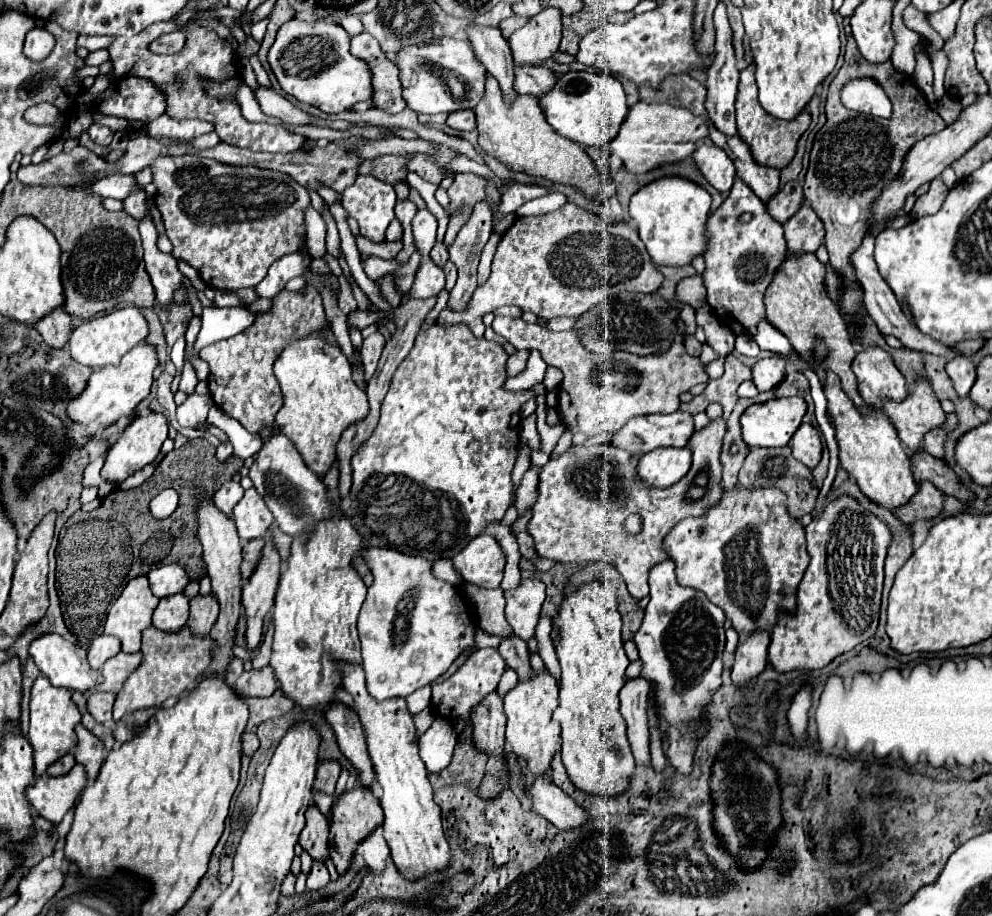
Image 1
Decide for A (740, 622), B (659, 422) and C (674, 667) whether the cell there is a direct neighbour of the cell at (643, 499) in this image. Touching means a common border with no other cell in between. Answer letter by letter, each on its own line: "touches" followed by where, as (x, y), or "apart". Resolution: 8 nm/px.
A: touches (685, 519)
B: touches (622, 449)
C: touches (649, 573)

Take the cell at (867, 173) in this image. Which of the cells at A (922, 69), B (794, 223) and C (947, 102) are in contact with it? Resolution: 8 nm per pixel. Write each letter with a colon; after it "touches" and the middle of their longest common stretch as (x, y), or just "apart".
A: touches (923, 93)
B: touches (818, 217)
C: touches (941, 117)

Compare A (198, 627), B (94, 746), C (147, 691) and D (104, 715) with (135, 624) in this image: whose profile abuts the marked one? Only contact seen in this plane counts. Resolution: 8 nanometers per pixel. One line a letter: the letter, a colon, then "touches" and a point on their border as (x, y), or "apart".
A: apart
B: apart
C: touches (141, 636)
D: apart

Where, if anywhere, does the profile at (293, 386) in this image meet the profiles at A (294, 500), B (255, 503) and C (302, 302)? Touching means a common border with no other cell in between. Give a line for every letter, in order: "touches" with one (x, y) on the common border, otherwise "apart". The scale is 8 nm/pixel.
A: touches (298, 452)
B: apart
C: touches (274, 374)

